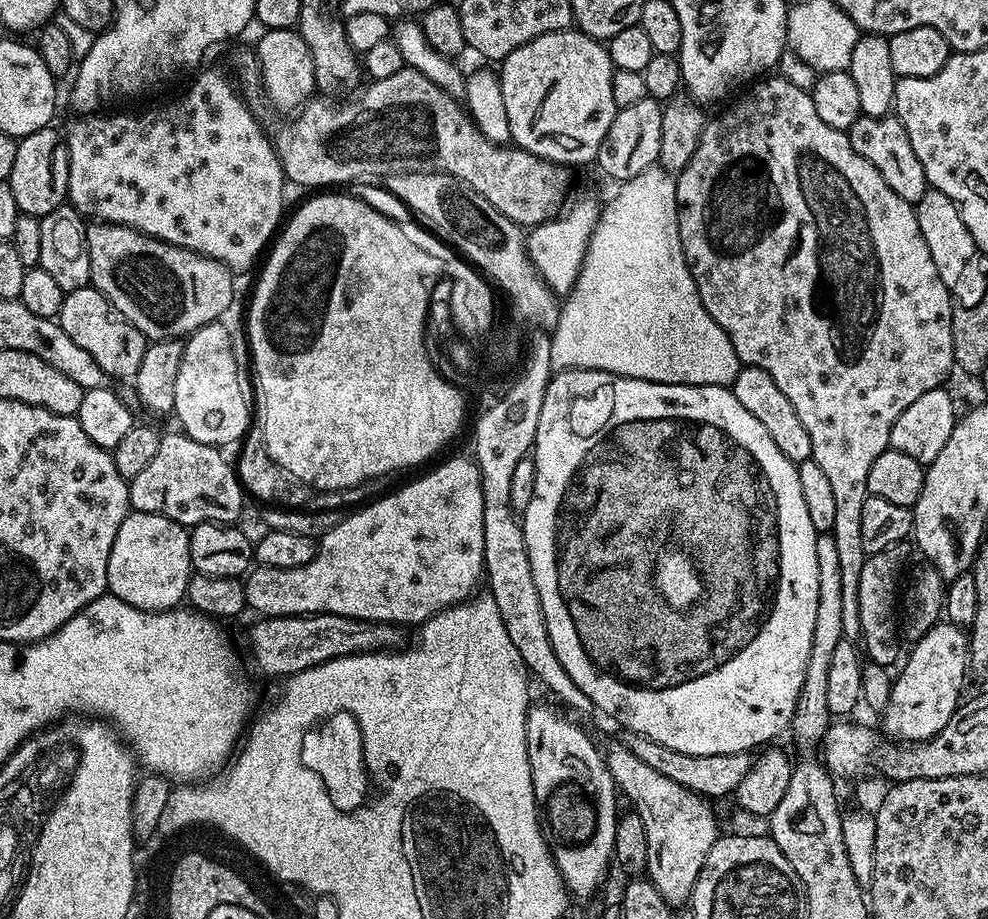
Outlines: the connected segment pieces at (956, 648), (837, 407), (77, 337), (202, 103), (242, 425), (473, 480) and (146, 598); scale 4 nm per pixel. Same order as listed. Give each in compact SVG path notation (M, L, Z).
M941 622L911 645L912 653L900 673L895 673L890 702L882 710L883 731L896 742L934 738L961 707L964 675L970 671L969 633L961 625Z
M776 74L753 83L744 94L737 104L729 103L729 108L721 116L713 120L711 117L705 123L698 150L694 150L694 158L690 158L687 166L676 176L676 205L680 211L678 230L682 238L682 250L692 269L702 306L706 306L710 318L714 318L722 330L726 330L741 365L766 370L766 374L778 382L778 390L790 398L790 406L794 406L802 426L806 426L806 434L810 434L812 460L818 462L818 467L825 472L834 494L834 526L830 535L838 550L842 573L842 626L845 637L856 642L862 636L858 606L858 598L866 580L862 506L869 495L870 465L878 459L878 454L890 447L890 430L894 430L898 414L902 414L910 402L922 398L922 394L941 387L948 371L953 371L952 294L942 278L938 278L938 266L934 266L934 258L930 258L930 246L926 246L926 238L922 238L922 230L918 230L915 207L898 198L898 194L886 186L882 174L878 174L878 170L874 170L874 166L870 166L870 162L866 162L866 158L862 158L862 154L850 146L847 132L834 130L834 126L826 126L826 122L822 122L818 110L814 110L809 89L799 88Z
M91 286L67 293L62 302L58 323L77 346L82 346L90 358L104 372L105 377L135 377L142 362L142 354L148 349L149 341L98 289Z
M206 68L197 71L191 77L191 80L193 79L192 85L177 100L172 100L169 104L160 104L157 108L146 109L145 112L116 112L113 116L80 114L75 117L77 120L70 121L68 132L66 131L68 165L70 166L67 203L80 211L80 215L85 218L106 224L121 224L127 228L145 232L146 235L156 236L167 244L173 244L186 250L194 250L198 254L214 258L225 264L233 273L239 274L239 272L246 271L256 259L258 259L257 261L261 259L262 253L269 247L270 241L277 235L278 229L281 227L282 217L285 215L284 187L286 177L284 168L280 164L280 155L276 152L273 141L260 129L255 114L248 109L251 108L249 101L244 99L230 76L230 81L228 81L228 76L222 69Z
M224 322L204 324L183 341L182 366L178 366L178 383L174 389L174 416L180 419L179 427L194 442L225 446L243 441L253 421L253 409L248 409L248 396L240 381L240 364L236 361L236 348Z
M452 456L445 464L437 466L433 472L428 472L425 476L420 476L417 480L401 483L400 489L396 492L391 492L388 496L382 496L379 500L373 500L365 503L363 506L357 507L352 513L353 516L337 519L336 525L327 532L324 536L319 537L316 545L316 553L314 558L310 562L306 562L306 566L298 566L297 568L265 568L263 566L256 566L247 573L244 580L244 589L246 590L246 602L248 608L251 611L256 611L255 614L260 618L267 618L269 616L315 616L318 612L325 612L326 614L338 614L339 616L345 616L346 618L358 618L359 620L368 620L370 622L378 622L379 624L394 624L397 626L409 626L408 624L416 624L415 626L422 626L428 621L434 614L438 614L442 610L447 608L453 608L456 604L463 604L465 600L469 599L477 591L476 588L480 582L485 579L485 564L484 564L484 532L483 532L483 494L482 494L482 482L480 481L480 467L476 465L475 459L469 458L468 460L464 456Z
M129 511L114 534L110 562L106 566L108 592L135 608L166 612L185 599L188 580L194 575L190 562L189 529L158 514Z

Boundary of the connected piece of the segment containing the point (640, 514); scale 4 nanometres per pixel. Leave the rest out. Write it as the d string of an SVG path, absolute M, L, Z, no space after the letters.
M566 368L566 369L563 369L563 370L560 370L560 371L557 371L557 372L556 372L556 373L555 373L555 375L553 375L553 377L552 377L552 379L551 379L551 380L549 380L549 381L548 381L548 385L547 385L547 386L546 386L546 394L545 394L545 395L544 395L544 397L543 397L543 398L542 398L542 410L541 410L541 411L540 411L540 413L539 413L539 414L538 414L538 430L537 430L537 431L536 431L536 442L535 442L535 445L534 445L534 459L535 459L535 461L536 461L536 481L535 481L535 482L534 482L534 498L530 498L530 506L526 506L526 510L525 510L525 511L524 511L524 512L523 512L523 514L522 514L522 523L523 523L523 528L524 528L524 536L525 536L525 546L526 546L526 550L527 550L527 551L528 551L528 554L529 554L529 562L530 562L530 568L531 568L531 570L532 570L532 571L533 571L533 576L534 576L534 584L535 584L535 585L536 585L536 586L537 586L537 590L538 590L538 594L539 594L539 595L540 595L540 598L541 598L541 606L542 606L542 612L543 612L543 613L544 613L544 614L545 614L545 622L546 622L546 630L547 630L547 631L548 631L548 632L549 632L549 640L550 640L550 642L551 642L551 643L552 643L552 646L553 646L553 648L554 648L554 652L555 652L555 654L557 654L557 656L558 656L558 662L562 662L562 666L566 666L566 674L570 674L570 678L574 678L574 682L578 682L578 690L582 690L582 694L586 694L586 698L590 698L590 702L591 702L591 703L592 703L592 706L593 706L593 709L596 709L596 710L599 710L599 708L601 708L601 710L602 710L602 711L604 711L604 712L605 712L605 714L606 714L606 715L608 715L608 716L613 716L613 718L614 718L614 719L616 719L616 720L617 720L617 722L618 722L618 723L620 723L620 724L621 724L621 726L622 726L622 727L621 727L621 729L624 729L624 730L627 730L627 731L629 731L629 732L637 732L637 734L639 734L639 736L645 736L645 737L646 737L646 738L650 738L650 739L651 739L651 740L653 740L653 741L654 741L654 742L662 742L662 746L670 746L670 750L682 750L682 754L734 754L734 753L735 753L735 752L752 752L752 751L753 751L753 750L756 750L756 747L758 747L758 746L759 746L759 744L764 744L764 745L763 745L763 746L768 746L768 745L771 745L771 744L772 744L772 743L773 743L773 741L775 741L775 740L772 740L772 739L774 739L774 738L775 738L775 736L780 736L780 735L782 735L782 734L783 734L783 732L784 732L784 735L785 735L785 733L787 733L787 732L788 732L788 731L789 731L789 729L791 729L791 726L792 726L792 719L793 719L793 718L794 718L794 714L795 714L795 713L796 713L796 703L797 703L797 702L798 702L798 698L799 698L799 697L800 697L800 691L801 691L801 690L802 690L802 680L803 680L803 679L804 679L804 678L806 678L806 662L810 662L810 644L811 644L811 642L812 642L812 639L813 639L813 638L814 638L814 618L815 618L815 617L816 617L816 616L817 616L817 615L818 615L818 554L817 554L817 553L816 553L816 538L817 538L817 535L818 535L818 533L817 533L817 532L816 532L816 531L815 531L815 530L814 530L814 525L813 525L813 524L811 524L811 522L810 522L810 513L808 513L808 511L806 511L806 502L805 502L805 501L804 501L804 500L803 500L803 498L802 498L802 485L801 485L801 484L799 484L799 482L798 482L798 467L797 467L797 465L795 465L795 464L793 464L793 462L792 462L792 460L791 460L791 459L790 459L790 458L786 458L786 454L782 454L782 450L778 450L778 446L774 446L774 438L770 438L770 433L769 433L769 432L767 432L767 430L766 430L766 426L762 426L762 422L758 422L758 418L754 418L754 414L750 414L750 410L746 410L746 406L742 406L742 402L738 402L738 398L736 398L736 397L735 397L735 396L734 396L734 394L733 394L733 393L732 393L732 389L731 389L731 387L728 387L728 386L725 386L725 385L722 385L722 384L655 384L655 383L654 383L654 381L652 381L652 380L639 380L639 379L638 379L638 378L630 378L630 377L629 377L629 376L616 376L616 375L615 375L615 374L614 374L614 373L612 373L612 372L599 372L599 371L598 371L598 370L590 370L590 369L589 369L589 368Z

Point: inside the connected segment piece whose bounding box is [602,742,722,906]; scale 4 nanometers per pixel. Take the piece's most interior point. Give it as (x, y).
(680, 826)

